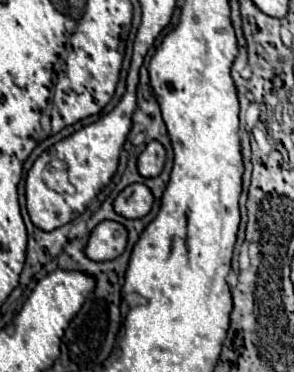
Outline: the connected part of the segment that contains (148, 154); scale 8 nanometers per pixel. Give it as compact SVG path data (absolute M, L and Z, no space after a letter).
M151 141L139 155L137 167L143 177L157 177L163 171L163 163L165 163L165 147L159 141Z

